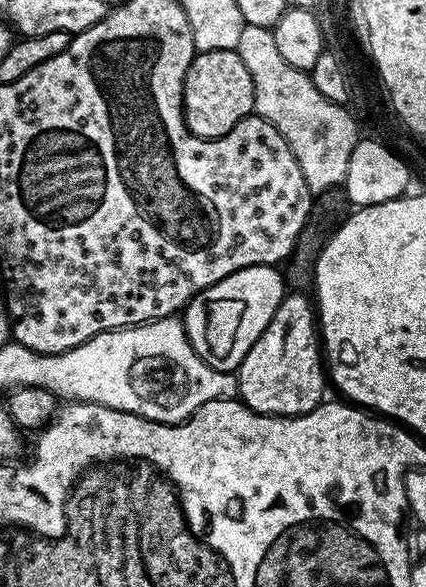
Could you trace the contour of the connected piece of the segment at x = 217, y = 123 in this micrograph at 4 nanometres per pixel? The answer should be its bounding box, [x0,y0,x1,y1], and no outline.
[183,50,255,139]

